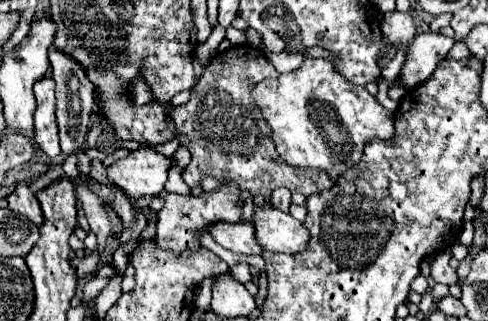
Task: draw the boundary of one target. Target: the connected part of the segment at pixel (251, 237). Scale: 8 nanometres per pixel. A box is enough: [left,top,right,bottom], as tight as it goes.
[209,223,263,255]

